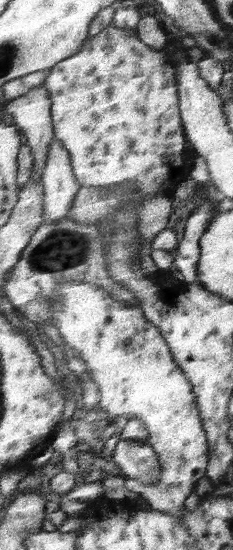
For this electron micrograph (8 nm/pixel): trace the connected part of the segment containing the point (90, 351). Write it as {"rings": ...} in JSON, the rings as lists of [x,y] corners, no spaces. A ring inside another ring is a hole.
{"rings":[[[62,284],[58,294],[54,296],[52,308],[60,336],[66,344],[75,349],[76,355],[86,362],[87,373],[91,374],[91,378],[102,389],[100,408],[108,412],[113,419],[127,414],[128,418],[138,417],[148,423],[151,432],[150,443],[161,457],[163,472],[160,473],[161,477],[150,485],[138,479],[126,478],[125,488],[145,499],[152,510],[176,514],[176,517],[185,514],[188,498],[192,496],[194,489],[196,490],[198,482],[209,475],[212,449],[202,410],[198,408],[194,384],[174,356],[170,342],[162,336],[156,324],[150,322],[143,308],[134,308],[134,304],[124,304],[116,300],[114,296],[110,296],[110,292],[106,292],[106,288],[100,288],[98,284]]]}

